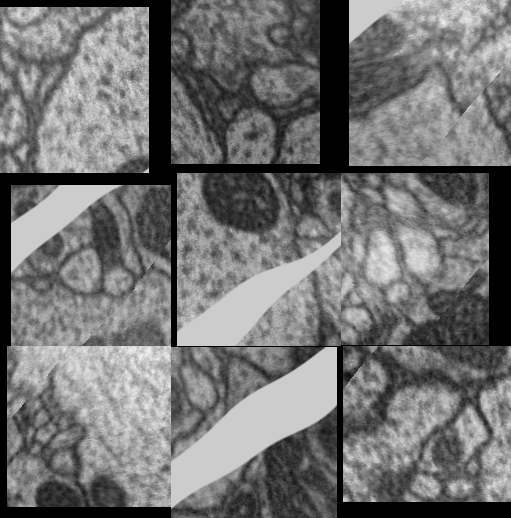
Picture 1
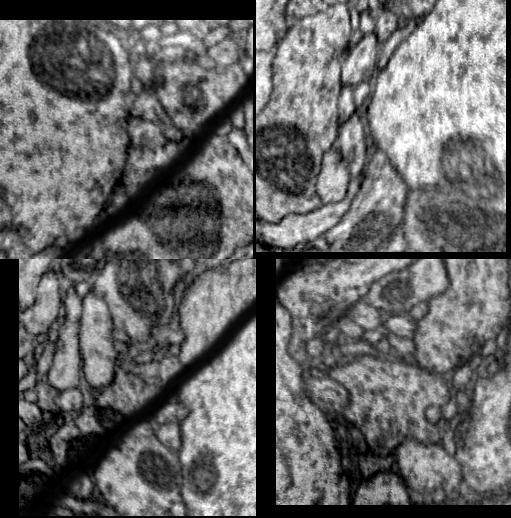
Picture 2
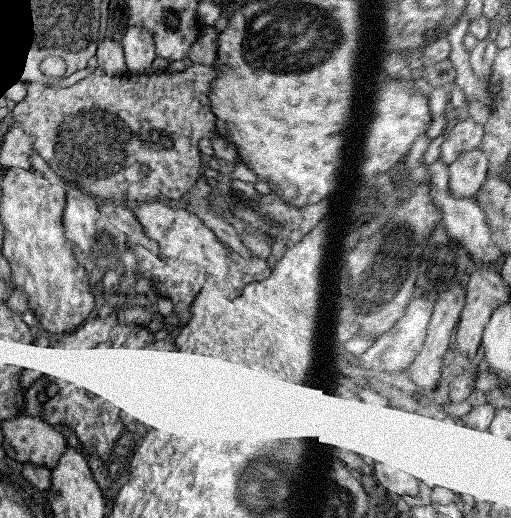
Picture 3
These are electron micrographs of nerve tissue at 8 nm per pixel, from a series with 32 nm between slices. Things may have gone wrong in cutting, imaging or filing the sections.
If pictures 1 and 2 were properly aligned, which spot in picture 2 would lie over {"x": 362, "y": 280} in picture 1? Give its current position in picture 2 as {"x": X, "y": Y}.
{"x": 41, "y": 382}

